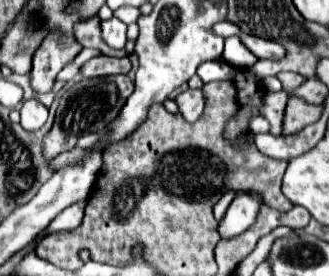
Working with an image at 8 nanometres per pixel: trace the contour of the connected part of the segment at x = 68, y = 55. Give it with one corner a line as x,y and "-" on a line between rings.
60,30
50,32
40,48
34,52
32,62
32,88
36,92
48,92
56,80
56,74
76,58
82,46
74,40
74,36
56,34

